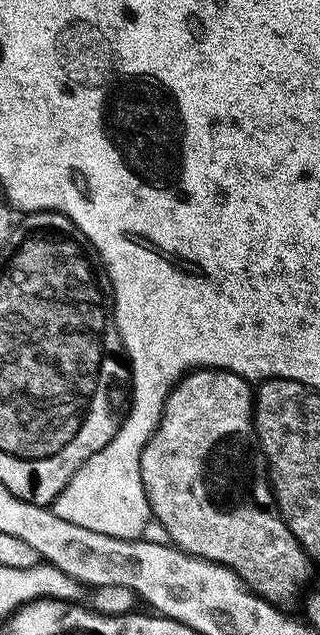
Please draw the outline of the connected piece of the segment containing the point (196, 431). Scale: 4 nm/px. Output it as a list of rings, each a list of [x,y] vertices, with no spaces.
[[[192,370],[182,375],[178,383],[170,389],[166,403],[154,434],[148,440],[140,456],[140,480],[144,484],[146,499],[155,523],[166,529],[165,537],[185,554],[194,554],[209,562],[219,562],[241,577],[242,581],[275,604],[288,604],[292,597],[292,582],[286,582],[282,574],[258,574],[258,550],[256,556],[244,550],[240,540],[254,540],[256,546],[264,546],[268,540],[282,538],[290,540],[289,530],[280,528],[274,504],[274,491],[269,481],[258,475],[254,462],[250,459],[252,435],[254,434],[254,390],[247,379],[227,370]]]

